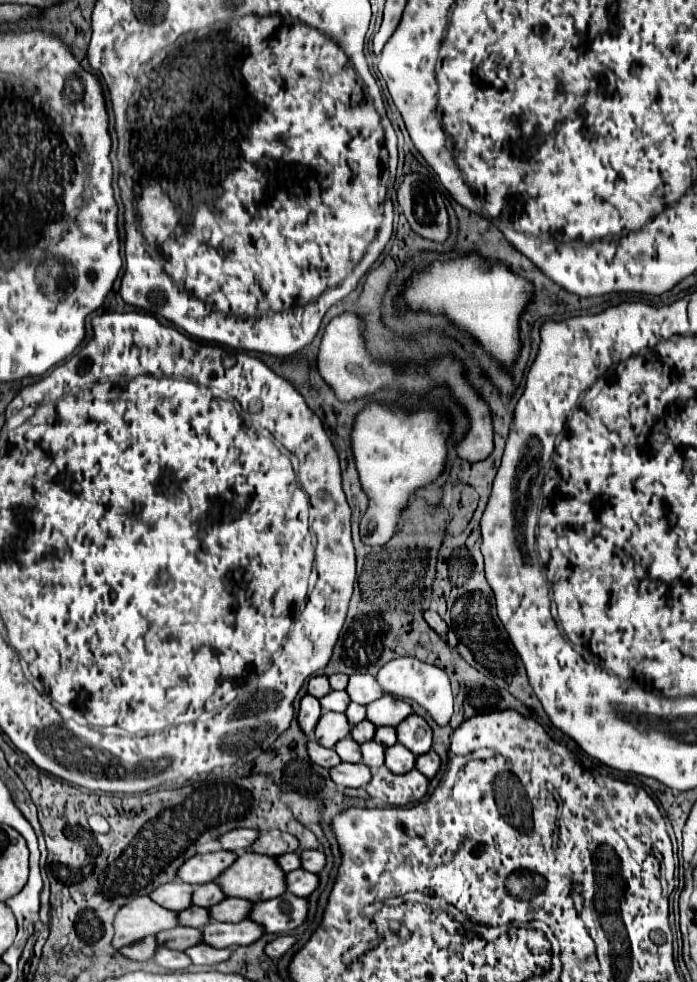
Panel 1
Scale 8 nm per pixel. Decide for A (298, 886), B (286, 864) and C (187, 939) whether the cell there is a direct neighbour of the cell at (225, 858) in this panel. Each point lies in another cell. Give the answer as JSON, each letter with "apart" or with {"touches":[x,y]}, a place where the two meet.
{"A":"apart","B":"apart","C":"apart"}

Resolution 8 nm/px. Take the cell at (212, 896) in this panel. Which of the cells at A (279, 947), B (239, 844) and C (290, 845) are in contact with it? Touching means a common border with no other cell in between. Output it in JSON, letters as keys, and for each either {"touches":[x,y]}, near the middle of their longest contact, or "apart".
{"A":"apart","B":"apart","C":"apart"}

